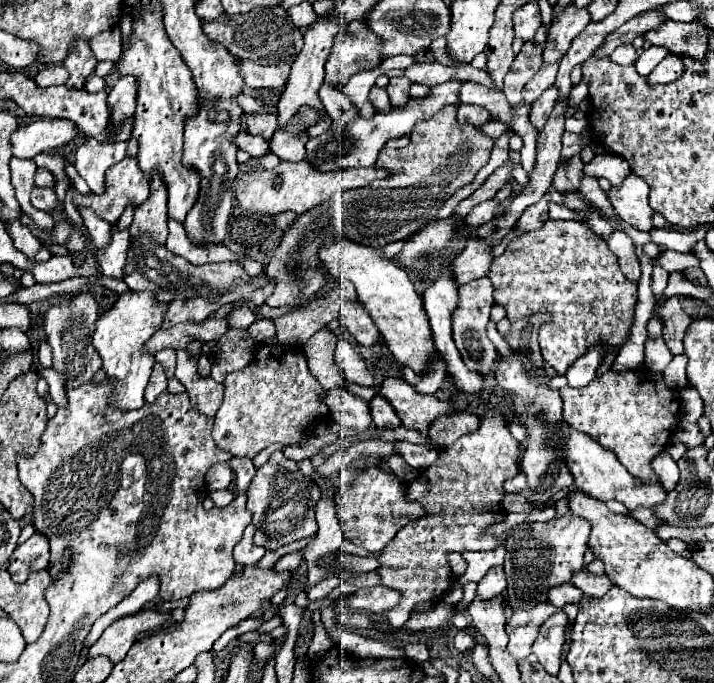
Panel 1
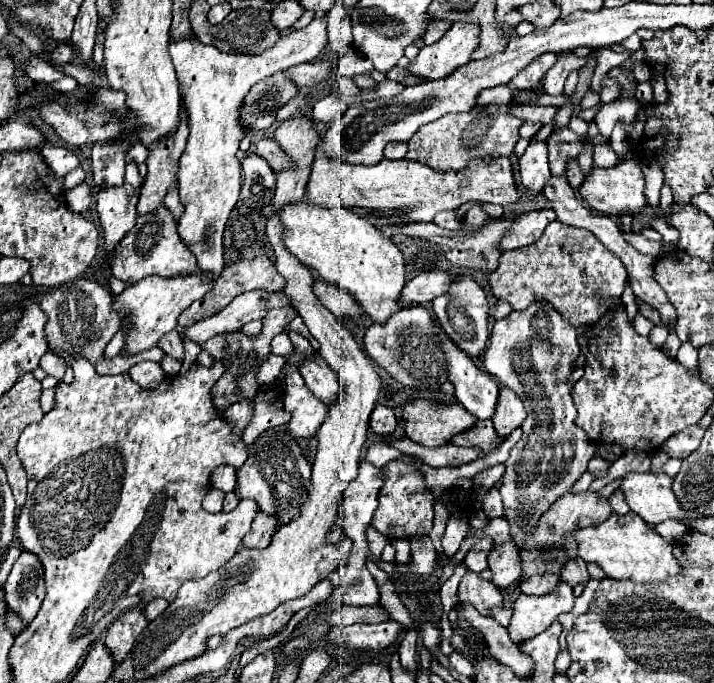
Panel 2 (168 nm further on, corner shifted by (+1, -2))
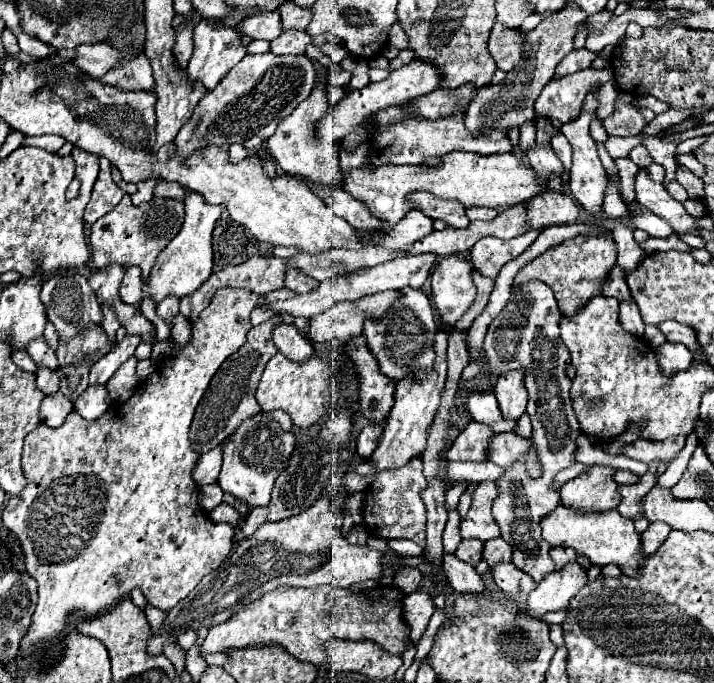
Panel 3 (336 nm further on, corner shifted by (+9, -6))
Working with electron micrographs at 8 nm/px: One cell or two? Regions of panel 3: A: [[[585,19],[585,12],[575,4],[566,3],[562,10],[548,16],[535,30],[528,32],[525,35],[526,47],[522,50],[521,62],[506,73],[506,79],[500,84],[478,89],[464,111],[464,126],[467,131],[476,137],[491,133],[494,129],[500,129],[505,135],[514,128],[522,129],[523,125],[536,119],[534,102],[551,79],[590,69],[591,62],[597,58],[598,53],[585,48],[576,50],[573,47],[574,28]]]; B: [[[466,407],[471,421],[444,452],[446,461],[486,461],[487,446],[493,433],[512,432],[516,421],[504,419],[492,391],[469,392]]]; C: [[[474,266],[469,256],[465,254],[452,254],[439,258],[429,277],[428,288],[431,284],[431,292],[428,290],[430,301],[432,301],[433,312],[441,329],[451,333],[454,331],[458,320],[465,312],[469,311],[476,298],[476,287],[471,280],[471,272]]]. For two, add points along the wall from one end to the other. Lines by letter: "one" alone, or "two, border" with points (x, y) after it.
A: two, border (574, 49), (556, 64), (553, 72), (554, 78)
B: two, border (472, 419), (484, 423), (493, 432)
C: one

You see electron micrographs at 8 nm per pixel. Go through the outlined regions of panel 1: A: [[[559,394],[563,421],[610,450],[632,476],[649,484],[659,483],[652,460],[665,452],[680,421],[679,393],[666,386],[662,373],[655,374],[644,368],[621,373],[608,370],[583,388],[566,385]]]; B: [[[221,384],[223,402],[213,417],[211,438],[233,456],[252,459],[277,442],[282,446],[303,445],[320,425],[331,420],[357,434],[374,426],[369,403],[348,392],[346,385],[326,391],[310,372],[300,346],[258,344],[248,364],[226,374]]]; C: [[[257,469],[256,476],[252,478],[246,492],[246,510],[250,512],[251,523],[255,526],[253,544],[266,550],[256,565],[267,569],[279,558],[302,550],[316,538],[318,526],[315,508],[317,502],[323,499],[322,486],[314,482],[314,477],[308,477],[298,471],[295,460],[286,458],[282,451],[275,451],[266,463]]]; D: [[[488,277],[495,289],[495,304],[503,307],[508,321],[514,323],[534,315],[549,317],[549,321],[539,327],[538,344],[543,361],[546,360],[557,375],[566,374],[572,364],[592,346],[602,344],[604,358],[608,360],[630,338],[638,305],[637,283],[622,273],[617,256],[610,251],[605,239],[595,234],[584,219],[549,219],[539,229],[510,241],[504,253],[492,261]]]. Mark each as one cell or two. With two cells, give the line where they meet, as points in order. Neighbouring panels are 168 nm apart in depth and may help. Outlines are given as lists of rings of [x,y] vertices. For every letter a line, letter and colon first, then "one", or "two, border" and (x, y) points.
A: one
B: two, border (326, 391), (324, 393), (324, 400), (329, 408), (332, 419)
C: two, border (315, 535), (296, 539), (277, 549), (266, 550)
D: one

